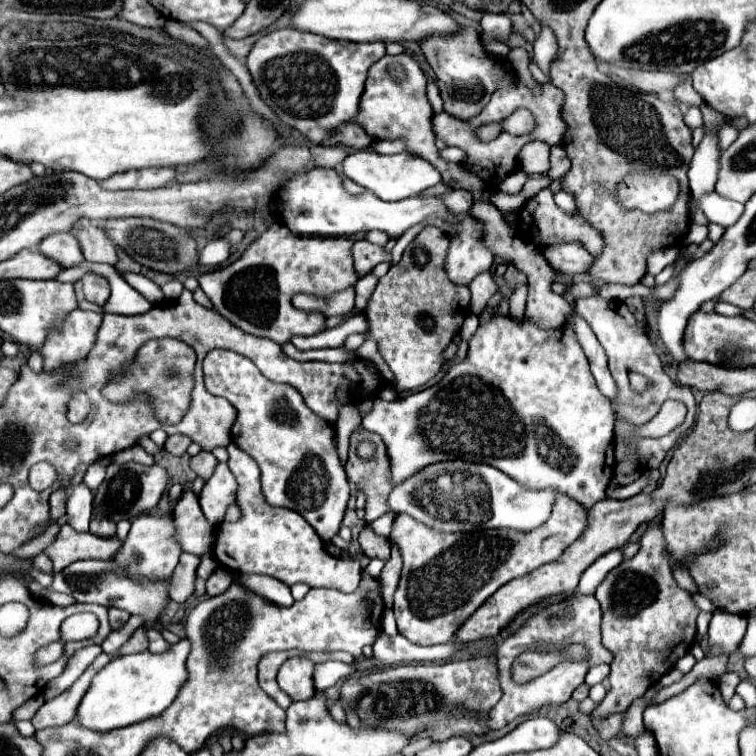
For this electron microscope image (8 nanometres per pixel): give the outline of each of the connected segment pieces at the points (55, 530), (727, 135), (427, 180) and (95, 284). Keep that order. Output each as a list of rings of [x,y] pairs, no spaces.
[[[53,522],[43,534],[23,544],[23,546],[19,547],[15,552],[12,552],[11,555],[17,556],[17,558],[33,559],[57,538],[57,534],[59,534],[59,524]]]
[[[725,124],[721,130],[719,130],[719,148],[725,150],[733,140],[737,140],[739,136],[739,130],[733,128],[731,124]]]
[[[357,150],[343,160],[343,172],[355,184],[375,192],[381,200],[403,200],[409,196],[417,196],[423,190],[441,182],[441,174],[427,160],[413,156],[409,152],[385,156],[385,154],[377,154],[373,150],[371,152],[369,150]]]
[[[89,272],[81,278],[81,284],[83,284],[83,294],[89,302],[95,302],[95,304],[105,304],[107,298],[109,298],[109,282],[107,278],[95,274],[95,272]]]

